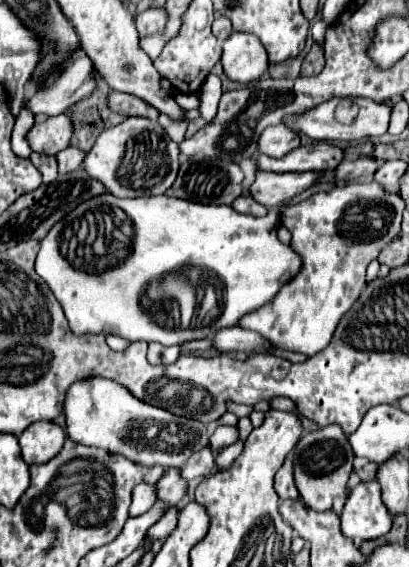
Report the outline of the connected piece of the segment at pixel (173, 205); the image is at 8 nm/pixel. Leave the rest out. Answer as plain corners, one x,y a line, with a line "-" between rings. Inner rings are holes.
110,193
84,203
84,211
92,211
92,207
120,207
128,211
135,231
132,255
101,273
78,271
60,254
60,234
70,223
70,217
65,217
40,241
42,247
36,257
36,273
60,301
70,329
76,335
114,333
128,341
158,341
162,345
182,345
192,339
204,339
218,329
238,325
246,313
270,303
280,287
302,269
300,255
276,235
280,209
270,209
266,217
254,217
242,215
230,205
202,205
168,195
118,199
-
182,267
202,267
214,271
224,281
222,315
212,323
212,329
166,331
150,319
150,311
142,305
150,281
158,281
162,275

